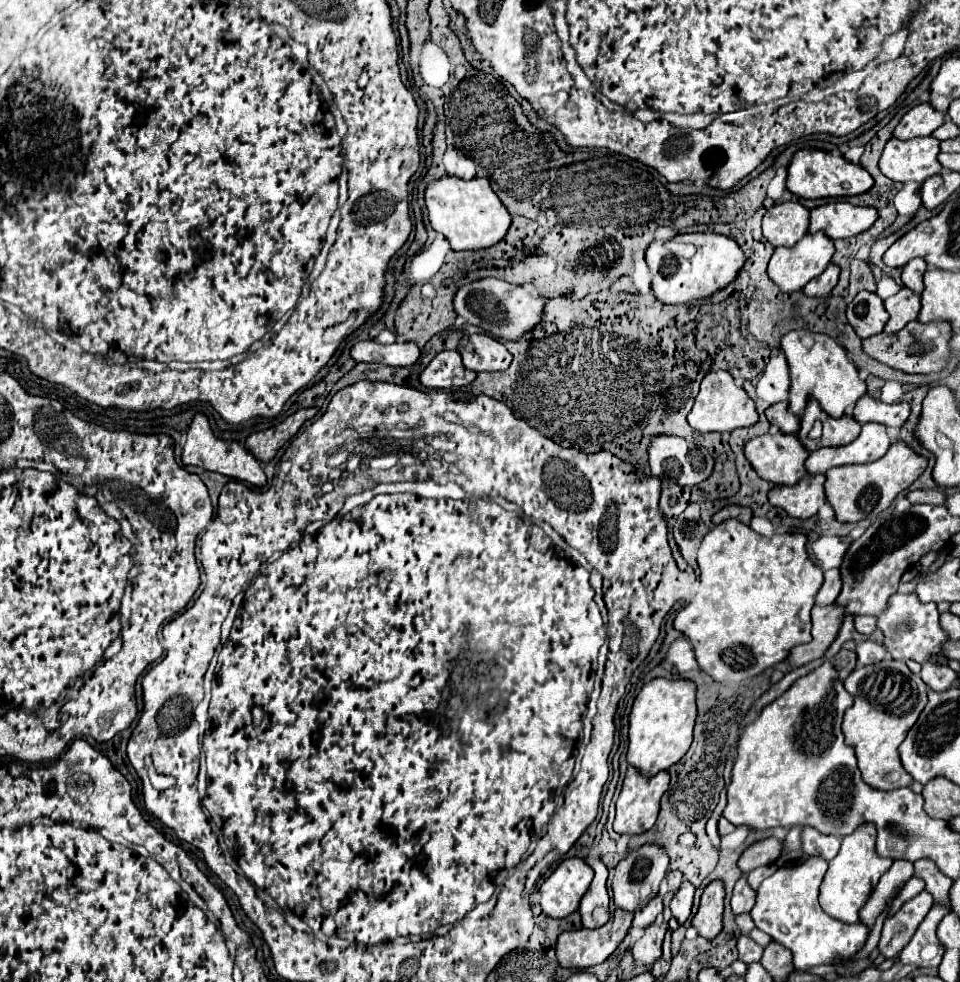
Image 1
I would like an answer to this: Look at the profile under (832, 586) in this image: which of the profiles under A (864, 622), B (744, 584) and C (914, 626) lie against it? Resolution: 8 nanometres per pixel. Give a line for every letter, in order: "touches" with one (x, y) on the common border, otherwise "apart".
A: apart
B: touches (820, 587)
C: apart

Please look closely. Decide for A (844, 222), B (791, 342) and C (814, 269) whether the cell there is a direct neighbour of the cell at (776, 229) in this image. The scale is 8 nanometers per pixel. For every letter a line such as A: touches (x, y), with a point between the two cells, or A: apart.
A: touches (808, 221)
B: apart
C: touches (792, 245)

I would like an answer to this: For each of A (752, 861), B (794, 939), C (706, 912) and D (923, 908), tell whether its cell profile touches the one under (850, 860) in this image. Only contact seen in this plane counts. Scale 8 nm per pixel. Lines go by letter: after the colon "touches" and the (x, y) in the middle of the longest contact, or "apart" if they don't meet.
A: apart
B: touches (823, 909)
C: apart
D: apart

